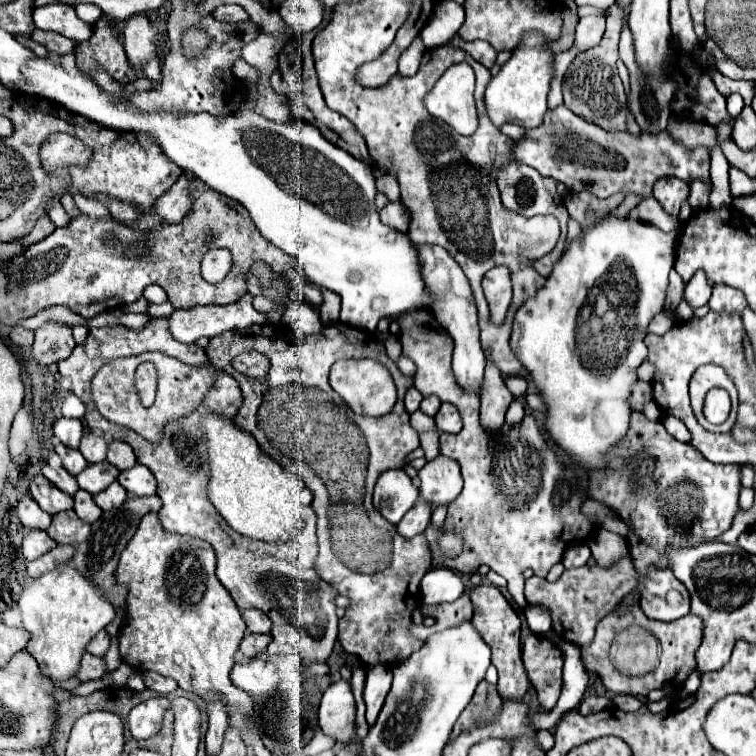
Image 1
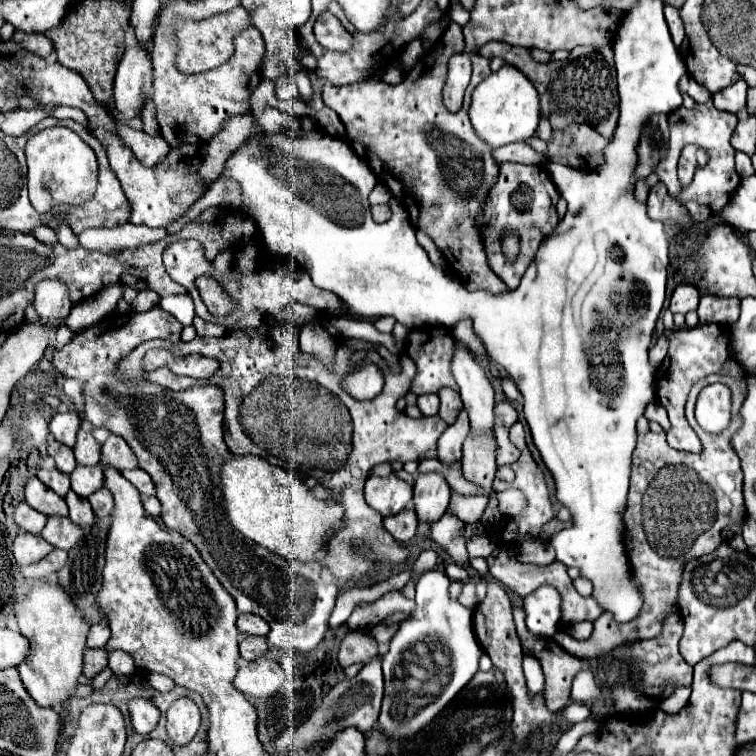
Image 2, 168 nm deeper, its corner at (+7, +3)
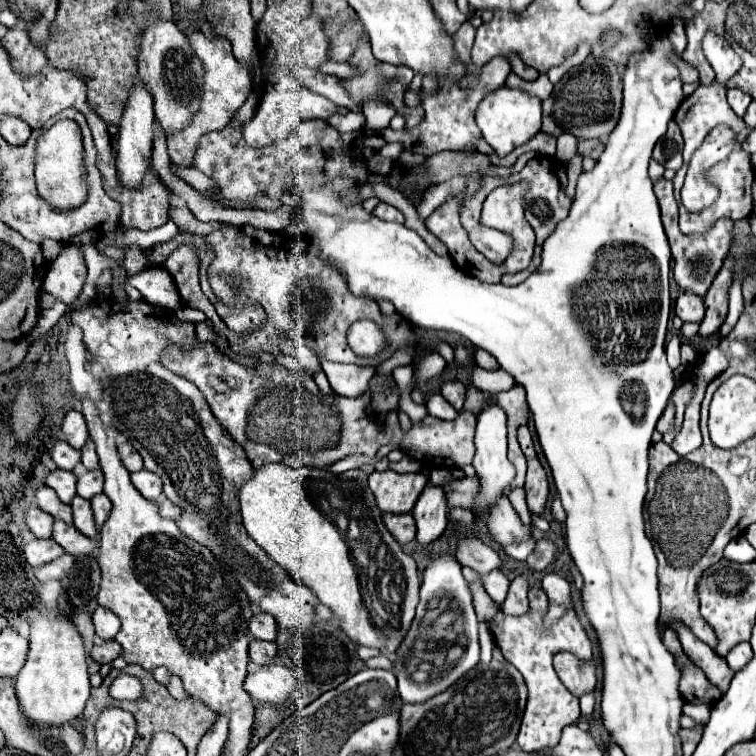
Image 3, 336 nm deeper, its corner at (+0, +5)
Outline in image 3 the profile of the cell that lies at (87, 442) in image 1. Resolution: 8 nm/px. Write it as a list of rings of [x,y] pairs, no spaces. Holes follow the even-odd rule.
[[[91,439],[85,443],[85,447],[81,449],[81,453],[83,453],[83,459],[81,459],[81,463],[85,465],[85,469],[89,469],[89,471],[93,471],[93,469],[99,469],[99,459],[97,459],[95,445],[93,445],[93,441],[91,441]]]

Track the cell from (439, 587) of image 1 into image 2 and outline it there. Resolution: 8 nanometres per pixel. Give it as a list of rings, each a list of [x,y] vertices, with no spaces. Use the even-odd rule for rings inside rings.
[[[426,571],[416,581],[416,609],[410,613],[406,621],[402,621],[400,629],[390,641],[390,651],[382,659],[382,671],[384,671],[384,699],[382,709],[378,717],[378,729],[384,733],[384,737],[392,741],[404,741],[414,735],[418,735],[422,729],[426,729],[440,711],[462,691],[462,687],[476,675],[478,661],[482,657],[482,647],[474,635],[472,627],[472,609],[460,605],[458,601],[450,601],[448,597],[448,585],[450,579],[442,571]]]

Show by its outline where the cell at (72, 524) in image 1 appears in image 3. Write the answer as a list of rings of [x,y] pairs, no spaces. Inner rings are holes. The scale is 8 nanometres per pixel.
[[[55,521],[53,539],[65,549],[65,553],[73,557],[87,555],[95,549],[95,541],[91,541],[89,537],[83,537],[83,533],[79,533],[73,525],[67,525],[63,521]]]

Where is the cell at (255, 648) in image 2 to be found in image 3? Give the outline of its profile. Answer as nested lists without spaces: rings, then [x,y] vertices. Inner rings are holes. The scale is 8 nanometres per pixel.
[[[253,639],[249,643],[249,659],[255,663],[255,665],[265,665],[269,663],[277,653],[277,645],[275,643],[269,643],[269,641],[257,641]]]

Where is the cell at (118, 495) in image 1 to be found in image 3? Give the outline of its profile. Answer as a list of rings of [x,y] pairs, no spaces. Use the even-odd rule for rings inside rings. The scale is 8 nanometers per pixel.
[[[105,493],[97,495],[95,499],[91,499],[91,509],[93,509],[93,517],[95,517],[95,525],[101,527],[103,521],[107,521],[109,511],[111,511],[111,501],[105,497]]]

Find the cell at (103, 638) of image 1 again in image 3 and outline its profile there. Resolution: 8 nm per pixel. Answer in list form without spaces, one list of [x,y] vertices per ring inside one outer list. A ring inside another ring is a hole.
[[[97,607],[95,613],[93,613],[93,625],[95,625],[95,633],[99,639],[107,641],[107,639],[113,639],[119,629],[121,629],[121,621],[119,617],[107,609],[107,607]]]

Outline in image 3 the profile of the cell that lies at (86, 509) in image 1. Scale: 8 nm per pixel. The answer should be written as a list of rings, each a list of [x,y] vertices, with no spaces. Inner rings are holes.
[[[73,497],[73,503],[71,503],[71,509],[73,509],[73,525],[87,537],[95,537],[97,535],[97,525],[93,521],[93,513],[91,513],[91,505],[89,501],[81,499],[81,497]]]

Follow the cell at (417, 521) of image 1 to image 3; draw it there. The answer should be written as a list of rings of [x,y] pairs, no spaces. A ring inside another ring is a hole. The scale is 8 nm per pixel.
[[[383,513],[383,521],[385,527],[389,529],[389,533],[397,539],[399,545],[405,545],[409,541],[415,539],[415,521],[409,515],[393,515],[393,513]]]

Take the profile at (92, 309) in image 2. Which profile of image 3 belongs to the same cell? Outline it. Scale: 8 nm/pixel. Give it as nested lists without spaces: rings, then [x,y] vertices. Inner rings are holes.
[[[149,267],[147,271],[129,277],[129,283],[133,287],[137,287],[143,295],[143,299],[151,305],[161,305],[165,309],[175,311],[177,307],[181,307],[177,289],[171,281],[171,275],[163,269],[163,267]]]

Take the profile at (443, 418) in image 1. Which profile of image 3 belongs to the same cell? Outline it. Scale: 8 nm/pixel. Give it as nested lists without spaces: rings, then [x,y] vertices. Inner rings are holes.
[[[453,379],[453,381],[445,381],[443,385],[441,385],[441,395],[457,409],[457,411],[461,411],[461,407],[463,407],[463,401],[465,401],[465,385],[461,383],[461,381],[457,381],[457,379]]]

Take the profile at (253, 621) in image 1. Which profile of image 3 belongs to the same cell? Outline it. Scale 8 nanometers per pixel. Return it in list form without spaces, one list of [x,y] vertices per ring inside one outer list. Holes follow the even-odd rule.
[[[255,613],[249,623],[249,631],[255,639],[261,641],[275,641],[277,637],[277,623],[269,613]]]

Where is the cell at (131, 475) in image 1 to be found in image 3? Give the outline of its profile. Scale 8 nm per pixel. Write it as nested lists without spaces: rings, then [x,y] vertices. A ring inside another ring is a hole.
[[[141,469],[141,471],[137,471],[137,473],[131,473],[131,481],[133,481],[135,489],[137,489],[145,499],[149,499],[149,501],[159,499],[159,495],[161,495],[161,479],[159,479],[155,473]]]

